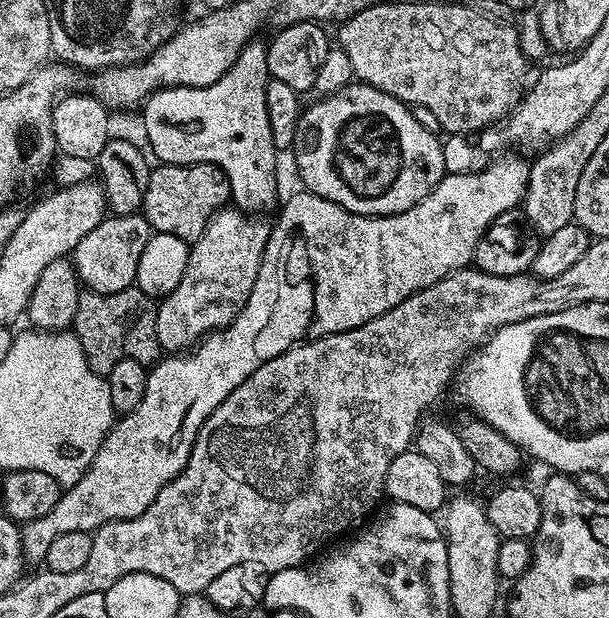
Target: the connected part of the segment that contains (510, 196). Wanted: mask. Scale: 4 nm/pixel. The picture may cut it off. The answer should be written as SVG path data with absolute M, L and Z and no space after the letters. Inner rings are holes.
M504 154L496 158L485 169L460 175L444 174L443 180L423 200L400 215L358 215L346 211L325 197L312 191L299 189L278 208L279 216L273 219L271 237L257 269L257 281L253 281L253 293L249 301L237 313L237 317L221 331L204 335L186 353L171 353L160 358L147 372L145 397L141 405L129 414L116 418L111 432L101 441L97 457L89 469L77 481L77 485L66 488L53 509L43 517L22 524L23 557L28 564L42 564L53 541L61 534L86 531L93 533L113 521L125 521L145 513L149 505L185 469L189 453L195 444L201 425L249 377L262 365L264 359L271 359L282 351L288 351L300 340L319 339L338 331L357 329L373 317L381 317L389 309L401 305L415 291L425 289L446 275L468 266L475 258L477 241L489 229L498 215L514 211L523 202L527 178L531 172L528 160L515 155Z

